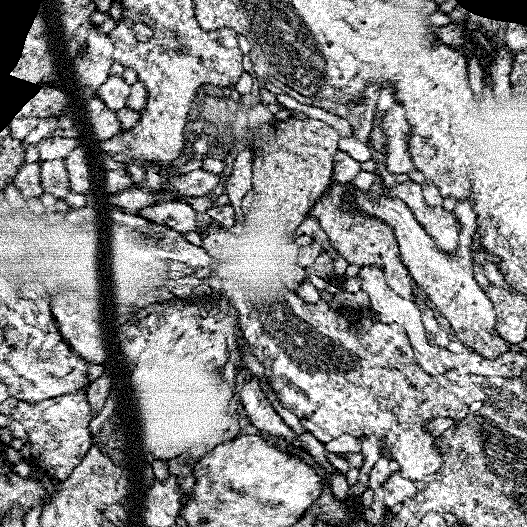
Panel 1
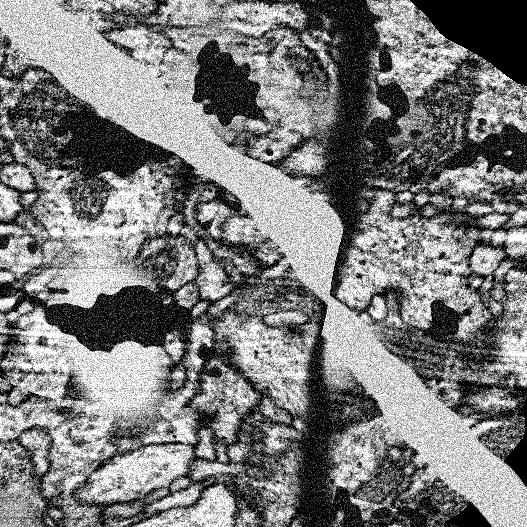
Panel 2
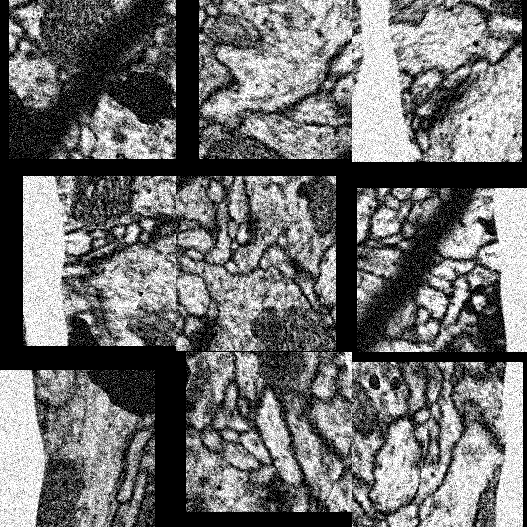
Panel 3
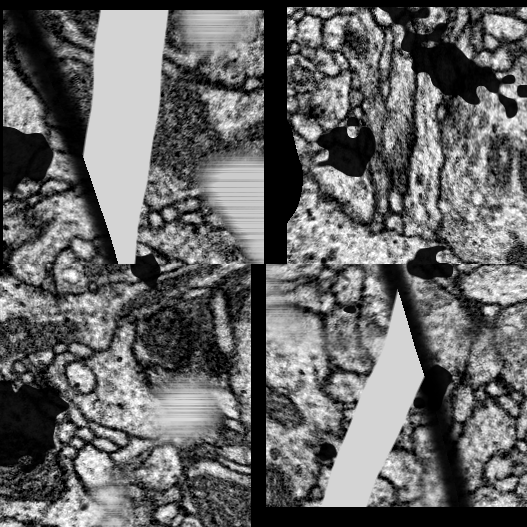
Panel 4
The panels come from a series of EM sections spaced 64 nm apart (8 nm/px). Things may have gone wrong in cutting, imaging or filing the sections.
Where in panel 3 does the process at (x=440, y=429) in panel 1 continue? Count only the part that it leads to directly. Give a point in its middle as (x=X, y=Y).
(x=280, y=259)

